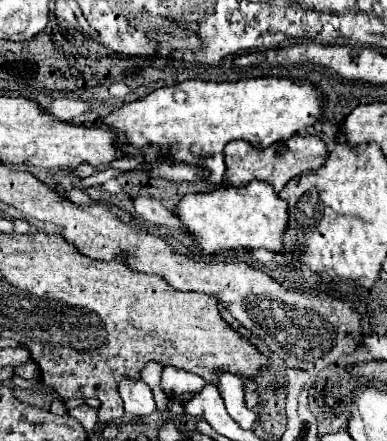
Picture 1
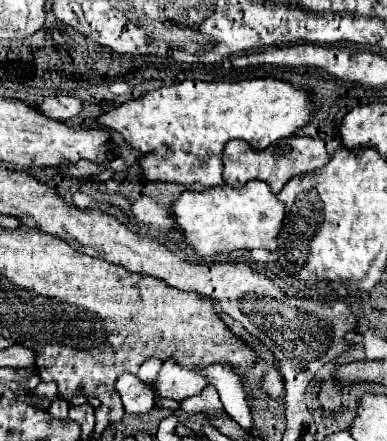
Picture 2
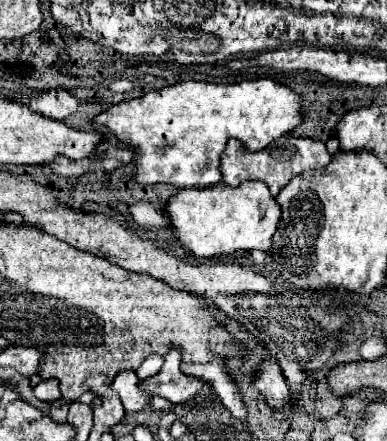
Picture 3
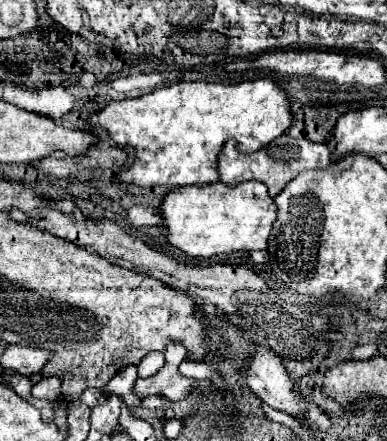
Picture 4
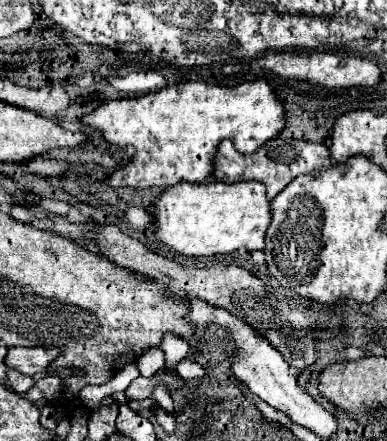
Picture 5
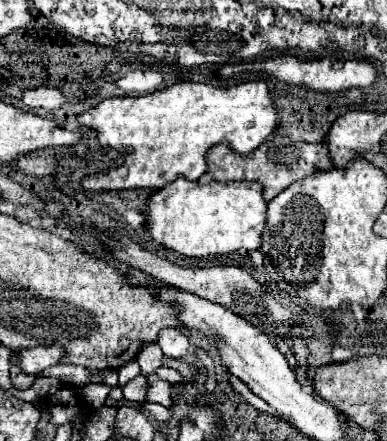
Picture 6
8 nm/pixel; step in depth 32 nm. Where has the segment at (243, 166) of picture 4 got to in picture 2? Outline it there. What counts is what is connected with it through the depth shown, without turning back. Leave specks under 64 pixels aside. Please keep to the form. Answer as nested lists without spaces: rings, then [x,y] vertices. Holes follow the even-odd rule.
[[[290,136],[284,140],[278,140],[276,144],[270,144],[264,150],[252,150],[244,140],[230,140],[224,148],[224,182],[230,186],[242,186],[250,180],[262,180],[272,186],[274,194],[278,194],[290,178],[310,170],[318,170],[328,160],[330,160],[330,154],[326,152],[326,146],[320,138]]]

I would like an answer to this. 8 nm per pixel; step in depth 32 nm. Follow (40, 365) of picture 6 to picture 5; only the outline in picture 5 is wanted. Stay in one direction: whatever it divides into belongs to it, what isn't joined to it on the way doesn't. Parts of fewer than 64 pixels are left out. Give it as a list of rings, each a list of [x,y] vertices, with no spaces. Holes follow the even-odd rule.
[[[14,346],[14,348],[8,348],[8,356],[4,358],[4,362],[6,362],[8,368],[16,368],[18,372],[22,372],[22,374],[26,374],[26,376],[36,376],[36,374],[40,374],[54,358],[56,358],[56,350]]]

